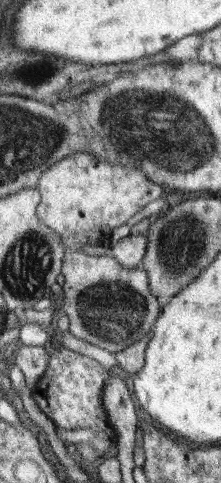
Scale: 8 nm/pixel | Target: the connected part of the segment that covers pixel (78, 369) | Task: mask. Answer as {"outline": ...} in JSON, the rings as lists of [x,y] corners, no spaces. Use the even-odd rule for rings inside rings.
{"outline":[[[56,341],[48,347],[51,354],[49,367],[32,389],[34,400],[57,429],[90,428],[95,430],[97,438],[91,442],[90,446],[102,458],[109,451],[110,446],[116,444],[117,438],[101,399],[106,379],[109,377],[108,368],[102,367],[98,361],[84,354],[59,345]]]}

